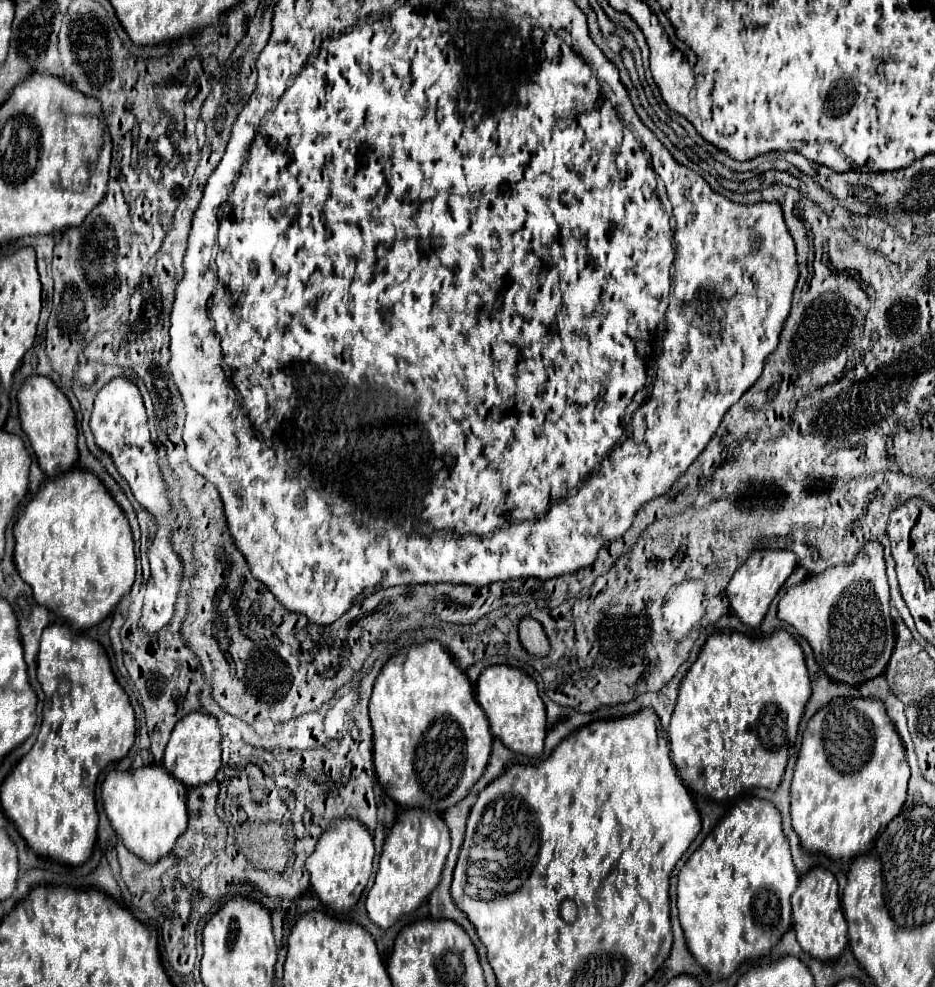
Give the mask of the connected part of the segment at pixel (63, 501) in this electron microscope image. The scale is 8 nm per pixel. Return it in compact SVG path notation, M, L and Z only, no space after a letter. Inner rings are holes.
M74 467L65 475L47 479L39 487L37 495L19 513L13 535L13 561L21 579L31 585L35 601L63 617L75 629L89 629L103 621L131 591L135 581L135 551L129 521L101 479L89 469Z

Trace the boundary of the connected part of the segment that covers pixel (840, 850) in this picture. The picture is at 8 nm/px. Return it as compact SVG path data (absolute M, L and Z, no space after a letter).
M837 697L809 719L803 733L791 781L793 831L799 835L805 851L823 853L831 859L853 859L859 853L867 853L877 833L901 811L907 797L907 781L905 747L885 707L869 697Z

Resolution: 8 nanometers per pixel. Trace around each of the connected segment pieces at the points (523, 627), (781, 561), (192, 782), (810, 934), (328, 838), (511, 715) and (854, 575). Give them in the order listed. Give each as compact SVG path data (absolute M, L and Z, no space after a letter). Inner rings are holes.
M523 617L519 623L519 641L535 657L545 657L549 653L549 641L539 621Z
M757 549L753 551L735 571L735 575L731 577L729 585L727 585L727 597L731 601L731 609L735 611L735 615L751 625L751 627L759 627L773 597L777 595L777 591L781 589L781 585L785 583L785 579L793 573L793 569L797 567L797 557L795 553L787 551L787 549Z
M195 711L185 719L177 721L163 755L163 765L185 787L197 787L213 781L221 767L221 733L219 733L217 719L207 713Z
M813 867L805 877L801 877L797 891L791 897L793 903L793 927L797 931L797 941L805 953L827 961L839 959L847 947L847 921L841 909L837 879L825 867Z
M337 819L319 837L315 853L307 859L307 871L311 875L311 889L319 899L335 911L349 911L361 897L369 875L373 871L373 837L365 825L357 819Z
M489 665L483 669L477 681L477 701L483 707L491 733L501 739L501 743L521 755L535 757L543 751L543 739L547 733L545 705L539 697L537 683L517 667L509 665Z
M867 541L853 563L829 567L825 573L809 575L799 585L789 587L779 601L777 615L809 641L819 667L831 679L859 685L881 675L895 649L895 623L889 615L889 583L881 543Z

